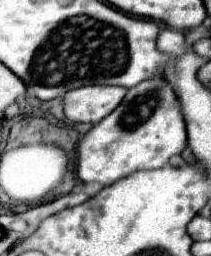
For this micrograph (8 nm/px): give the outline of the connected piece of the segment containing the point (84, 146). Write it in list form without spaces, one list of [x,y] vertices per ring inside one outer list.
[[[155,77],[131,87],[123,103],[79,141],[77,177],[83,183],[95,181],[111,185],[133,171],[165,167],[167,161],[185,147],[187,133],[181,105],[175,99],[171,83],[167,83],[165,77]]]

